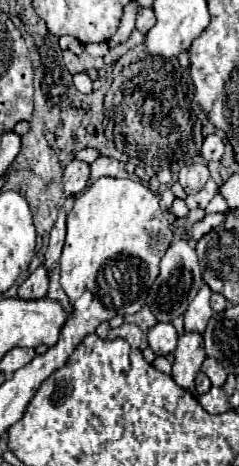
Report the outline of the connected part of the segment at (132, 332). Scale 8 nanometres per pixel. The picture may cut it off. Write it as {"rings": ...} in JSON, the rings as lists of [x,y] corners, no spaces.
{"rings":[[[124,323],[124,325],[118,327],[118,329],[110,329],[108,339],[112,341],[112,339],[118,339],[118,337],[126,339],[126,341],[128,341],[132,347],[136,347],[136,349],[146,349],[146,347],[148,347],[146,333],[144,333],[140,327],[130,325],[130,323]]]}

